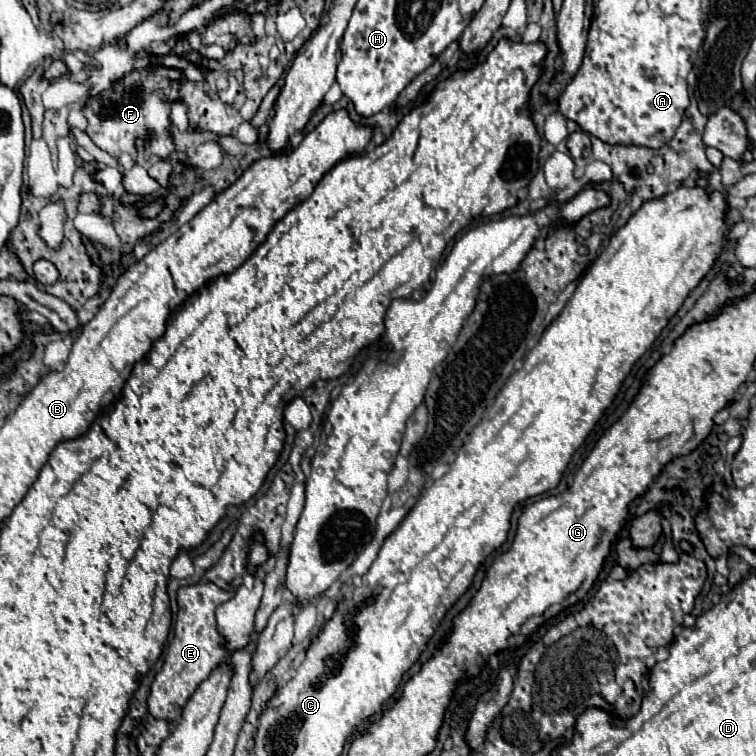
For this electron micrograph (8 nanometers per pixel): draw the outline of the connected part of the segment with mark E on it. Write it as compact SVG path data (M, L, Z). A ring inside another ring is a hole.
M202 580L194 586L184 586L178 590L178 608L180 610L178 610L178 618L176 618L176 626L174 626L174 640L168 646L164 666L156 674L150 696L148 696L148 712L154 718L166 720L170 724L178 722L182 704L190 698L190 694L198 688L198 684L208 678L212 668L218 666L220 662L224 662L226 654L220 646L222 638L216 630L214 610L228 598L230 598L230 592L220 590L216 584L212 584L208 580Z

